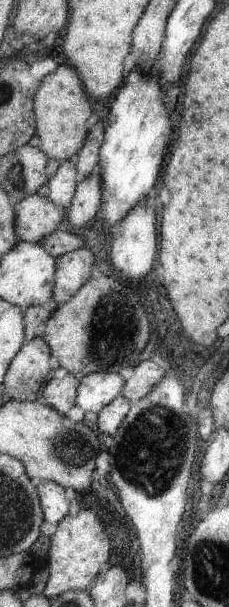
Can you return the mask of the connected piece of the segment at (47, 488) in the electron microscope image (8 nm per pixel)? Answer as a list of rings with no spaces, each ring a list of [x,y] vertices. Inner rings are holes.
[[[54,481],[36,482],[38,497],[44,509],[46,522],[62,523],[69,512],[69,502],[65,496],[65,488]]]

